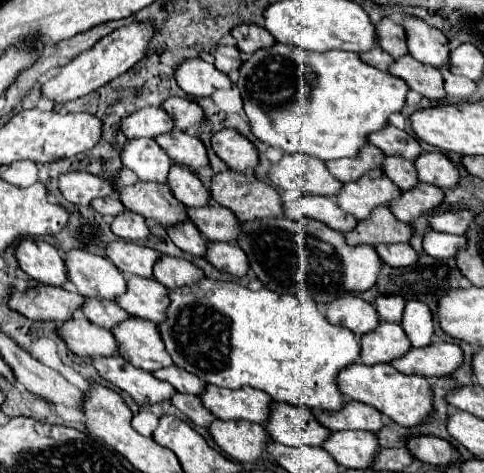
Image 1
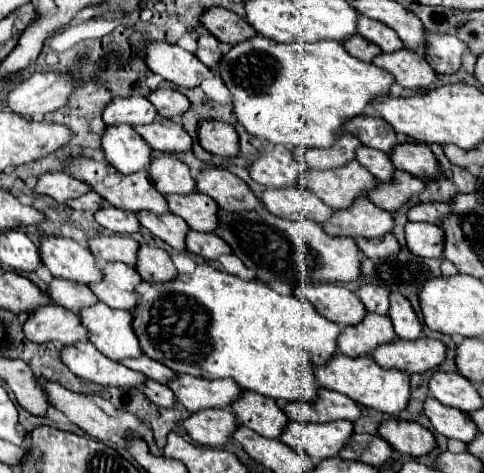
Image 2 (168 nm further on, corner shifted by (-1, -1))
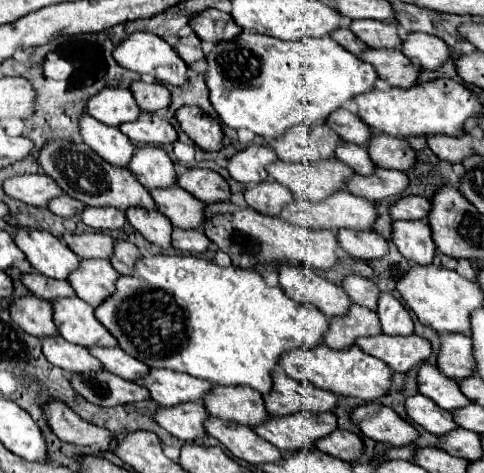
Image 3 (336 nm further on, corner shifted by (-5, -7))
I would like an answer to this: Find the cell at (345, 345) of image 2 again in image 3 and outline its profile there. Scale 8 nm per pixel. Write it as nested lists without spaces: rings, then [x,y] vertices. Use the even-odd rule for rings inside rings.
[[[354,304],[346,316],[330,318],[330,330],[328,336],[324,336],[324,344],[334,350],[346,350],[352,348],[358,338],[378,334],[382,334],[382,328],[376,312]]]

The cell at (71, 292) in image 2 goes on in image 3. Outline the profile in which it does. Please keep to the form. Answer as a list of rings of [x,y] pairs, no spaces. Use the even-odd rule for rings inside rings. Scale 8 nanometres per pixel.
[[[32,272],[32,274],[24,274],[22,282],[24,282],[26,288],[32,290],[34,296],[48,300],[48,302],[54,302],[58,298],[76,296],[76,292],[74,292],[74,288],[70,286],[68,280],[52,280],[52,278],[46,278],[42,274]]]

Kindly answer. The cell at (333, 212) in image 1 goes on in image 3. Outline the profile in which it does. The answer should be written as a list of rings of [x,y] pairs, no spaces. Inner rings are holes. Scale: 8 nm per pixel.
[[[268,180],[260,186],[252,186],[250,190],[246,190],[244,196],[246,202],[264,216],[280,216],[284,206],[294,202],[294,194],[274,180]]]

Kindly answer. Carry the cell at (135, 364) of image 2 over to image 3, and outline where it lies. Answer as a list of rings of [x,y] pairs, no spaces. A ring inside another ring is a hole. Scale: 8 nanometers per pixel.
[[[92,348],[90,352],[104,364],[104,368],[108,368],[108,372],[112,372],[120,378],[136,380],[136,378],[144,378],[150,374],[148,366],[144,366],[140,360],[128,356],[122,348]]]

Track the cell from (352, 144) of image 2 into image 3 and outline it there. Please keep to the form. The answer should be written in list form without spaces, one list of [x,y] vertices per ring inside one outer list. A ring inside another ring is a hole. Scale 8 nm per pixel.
[[[320,124],[316,128],[292,128],[284,140],[274,142],[274,148],[284,162],[322,162],[334,158],[340,142],[342,138],[328,124]]]

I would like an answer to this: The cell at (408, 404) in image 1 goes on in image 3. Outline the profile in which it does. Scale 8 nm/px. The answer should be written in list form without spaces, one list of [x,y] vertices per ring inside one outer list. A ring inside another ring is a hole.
[[[320,344],[320,348],[298,348],[296,352],[288,352],[288,358],[284,356],[280,366],[288,376],[296,380],[334,392],[336,396],[352,396],[364,402],[380,400],[390,392],[392,386],[392,370],[382,360],[362,352],[358,346],[352,346],[344,352],[336,352],[326,344]]]

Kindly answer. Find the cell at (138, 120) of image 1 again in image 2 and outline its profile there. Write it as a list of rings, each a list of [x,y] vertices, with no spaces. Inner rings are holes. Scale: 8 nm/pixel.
[[[142,96],[114,98],[102,112],[106,124],[150,124],[156,116],[156,108]]]

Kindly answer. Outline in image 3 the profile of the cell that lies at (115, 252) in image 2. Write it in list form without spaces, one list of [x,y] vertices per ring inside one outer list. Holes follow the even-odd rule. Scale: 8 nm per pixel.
[[[64,234],[62,238],[80,258],[110,258],[114,254],[114,238],[108,234]]]

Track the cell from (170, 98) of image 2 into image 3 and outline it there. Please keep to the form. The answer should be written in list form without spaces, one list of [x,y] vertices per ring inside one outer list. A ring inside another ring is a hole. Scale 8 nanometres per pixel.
[[[144,80],[132,84],[132,96],[136,96],[136,102],[140,104],[140,108],[150,114],[168,108],[172,100],[166,86],[156,82],[144,82]]]

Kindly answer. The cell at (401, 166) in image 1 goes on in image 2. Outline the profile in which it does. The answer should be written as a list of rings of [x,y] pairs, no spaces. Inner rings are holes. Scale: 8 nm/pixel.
[[[360,146],[360,150],[356,150],[356,160],[358,160],[370,174],[374,174],[378,180],[382,180],[382,182],[392,180],[394,166],[392,166],[392,160],[388,158],[388,154],[380,152],[380,150],[376,150],[376,148]]]

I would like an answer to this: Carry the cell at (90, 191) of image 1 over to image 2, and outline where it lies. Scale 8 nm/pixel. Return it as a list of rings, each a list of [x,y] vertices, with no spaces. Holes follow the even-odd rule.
[[[46,172],[36,178],[36,184],[32,188],[40,196],[50,196],[56,202],[66,202],[70,198],[78,198],[86,194],[90,188],[84,182],[78,182],[68,172]]]

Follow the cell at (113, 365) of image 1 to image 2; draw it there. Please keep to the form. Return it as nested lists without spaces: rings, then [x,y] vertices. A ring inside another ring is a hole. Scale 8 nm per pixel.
[[[76,342],[72,346],[62,346],[60,360],[64,360],[64,366],[68,366],[76,376],[98,382],[104,386],[132,386],[140,388],[146,380],[144,374],[134,372],[118,362],[112,362],[100,350],[96,350],[88,342]]]

